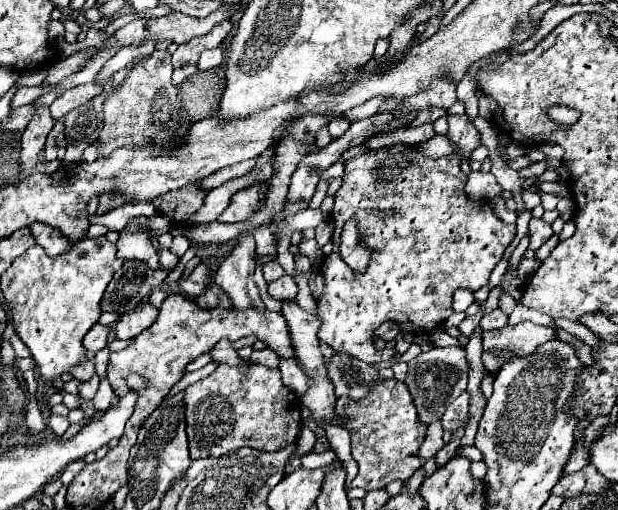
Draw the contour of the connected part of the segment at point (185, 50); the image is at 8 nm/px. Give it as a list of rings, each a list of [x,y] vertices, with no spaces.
[[[223,21],[223,23],[215,25],[209,35],[197,37],[197,39],[191,39],[189,43],[185,43],[185,45],[179,45],[177,51],[173,53],[173,67],[183,67],[183,65],[189,65],[189,63],[197,63],[199,55],[207,49],[219,47],[219,43],[229,35],[231,29],[233,29],[231,21]]]

